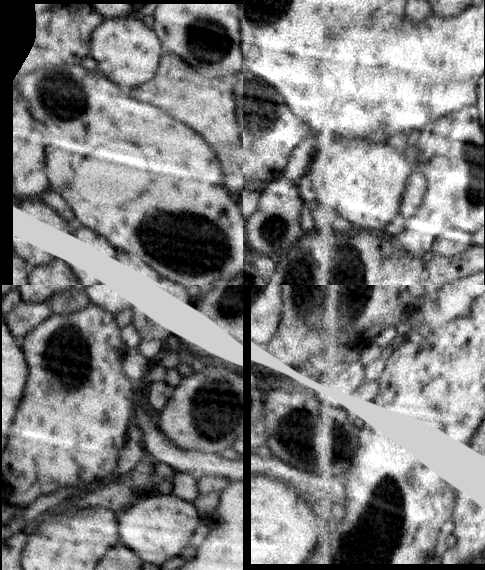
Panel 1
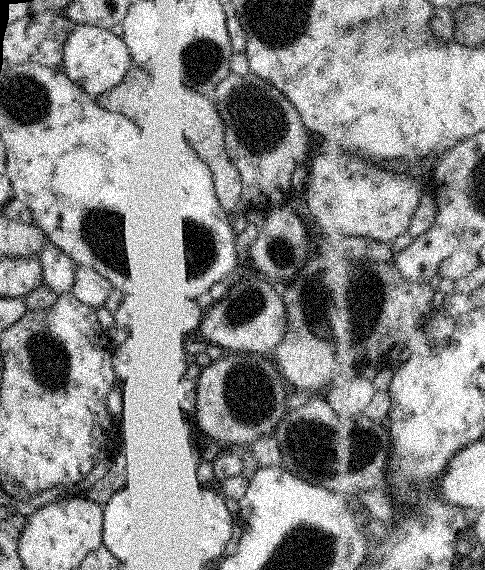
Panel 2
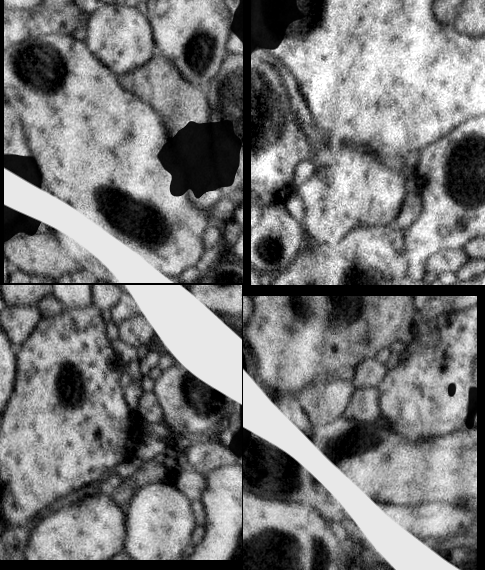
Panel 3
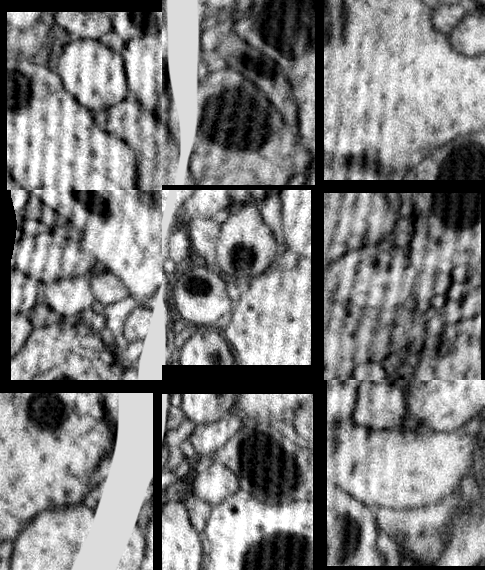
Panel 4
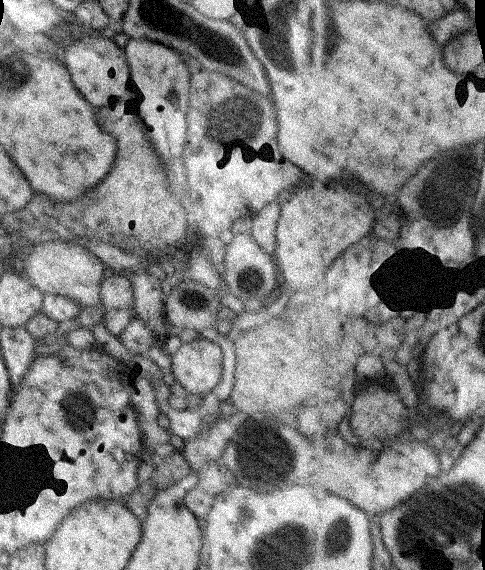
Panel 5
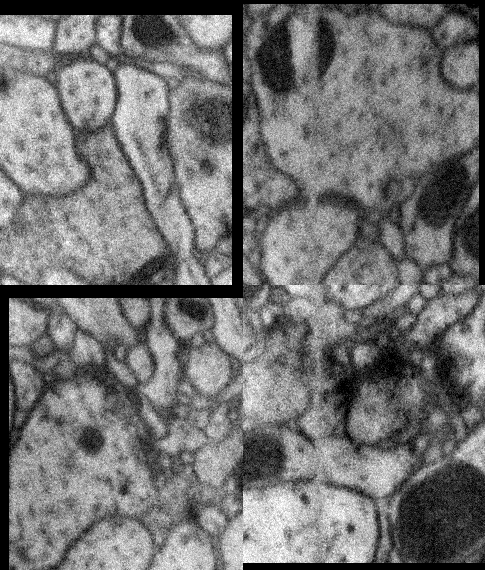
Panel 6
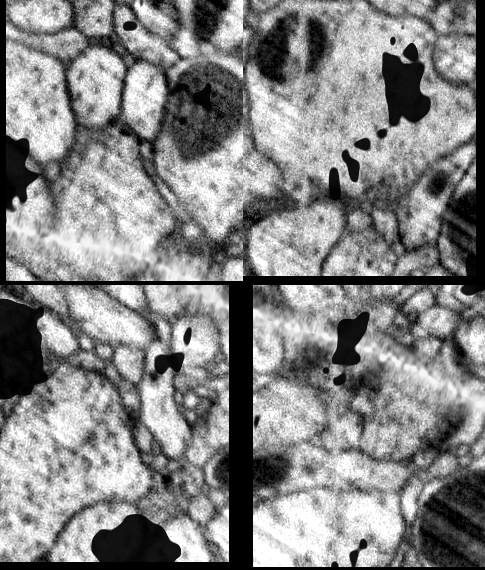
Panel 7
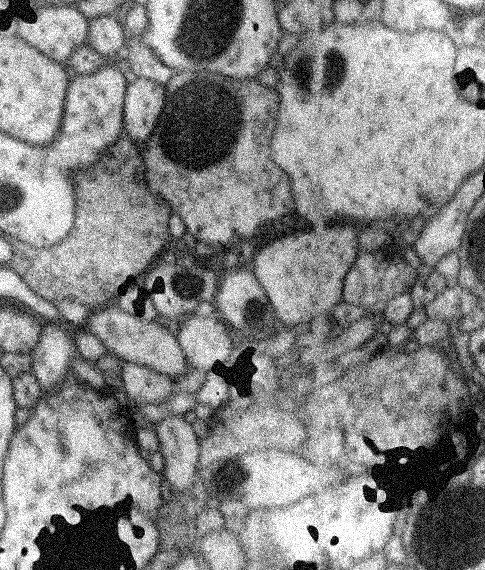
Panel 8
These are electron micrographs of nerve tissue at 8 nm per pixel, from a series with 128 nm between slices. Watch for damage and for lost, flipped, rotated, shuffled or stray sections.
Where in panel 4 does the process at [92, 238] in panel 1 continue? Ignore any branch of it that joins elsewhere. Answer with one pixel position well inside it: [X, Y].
[70, 296]

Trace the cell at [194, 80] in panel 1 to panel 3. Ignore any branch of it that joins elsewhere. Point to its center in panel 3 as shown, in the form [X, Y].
[185, 110]

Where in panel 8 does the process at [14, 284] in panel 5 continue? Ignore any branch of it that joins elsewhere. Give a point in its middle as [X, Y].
[15, 331]

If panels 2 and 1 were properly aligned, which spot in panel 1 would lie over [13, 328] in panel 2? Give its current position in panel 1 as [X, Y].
[34, 340]

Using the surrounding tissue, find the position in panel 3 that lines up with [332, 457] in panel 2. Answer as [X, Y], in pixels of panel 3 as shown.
[295, 473]

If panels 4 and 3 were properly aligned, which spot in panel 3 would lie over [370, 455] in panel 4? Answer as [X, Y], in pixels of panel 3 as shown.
[360, 459]

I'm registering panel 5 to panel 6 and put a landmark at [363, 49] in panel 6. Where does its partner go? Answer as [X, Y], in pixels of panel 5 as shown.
[370, 45]

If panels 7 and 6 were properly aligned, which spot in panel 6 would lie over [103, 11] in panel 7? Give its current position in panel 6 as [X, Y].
[93, 32]

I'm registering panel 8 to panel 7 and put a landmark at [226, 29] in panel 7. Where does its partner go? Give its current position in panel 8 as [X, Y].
[227, 36]

